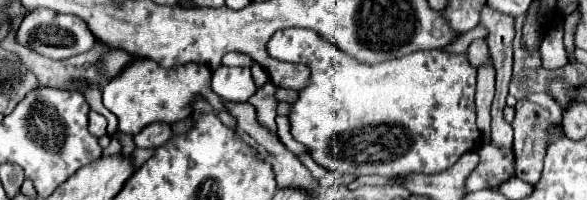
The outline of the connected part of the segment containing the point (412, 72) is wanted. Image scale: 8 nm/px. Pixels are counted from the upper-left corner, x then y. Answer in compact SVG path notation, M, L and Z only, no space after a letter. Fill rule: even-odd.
M295 27L275 33L267 43L267 51L275 59L301 61L301 63L307 63L311 67L311 83L309 83L309 87L305 87L299 93L299 99L291 107L291 115L289 115L291 135L299 143L309 147L309 155L321 167L325 167L329 171L353 173L357 177L359 175L385 175L385 177L391 177L391 175L407 175L407 173L429 173L431 175L431 173L439 173L439 171L451 167L463 153L473 151L473 149L477 149L481 145L481 133L479 133L479 129L475 125L475 77L477 77L477 69L473 69L469 65L465 55L455 55L455 53L433 49L433 51L415 51L411 55L405 55L405 57L399 57L399 59L389 59L389 61L383 61L383 63L377 63L377 65L367 65L367 63L355 61L347 53L339 51L335 45L323 41L315 31L311 31L311 29L295 29Z

